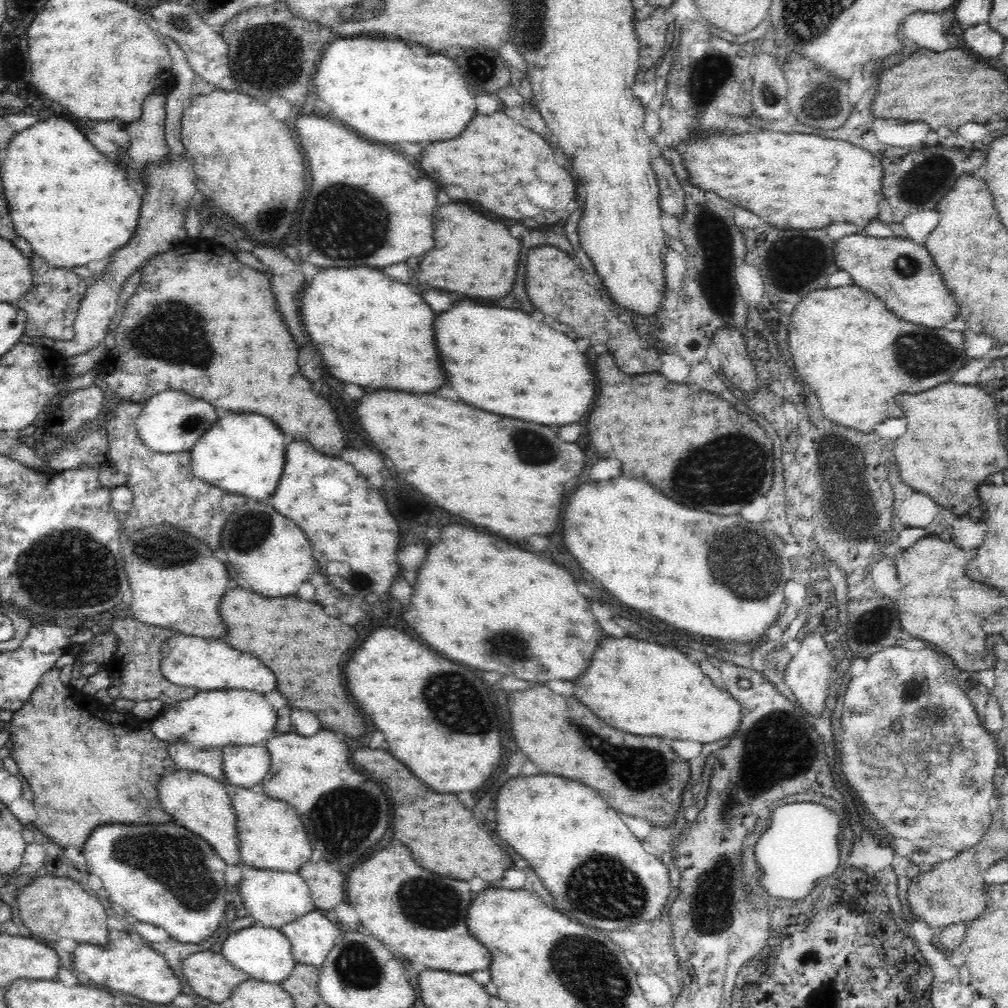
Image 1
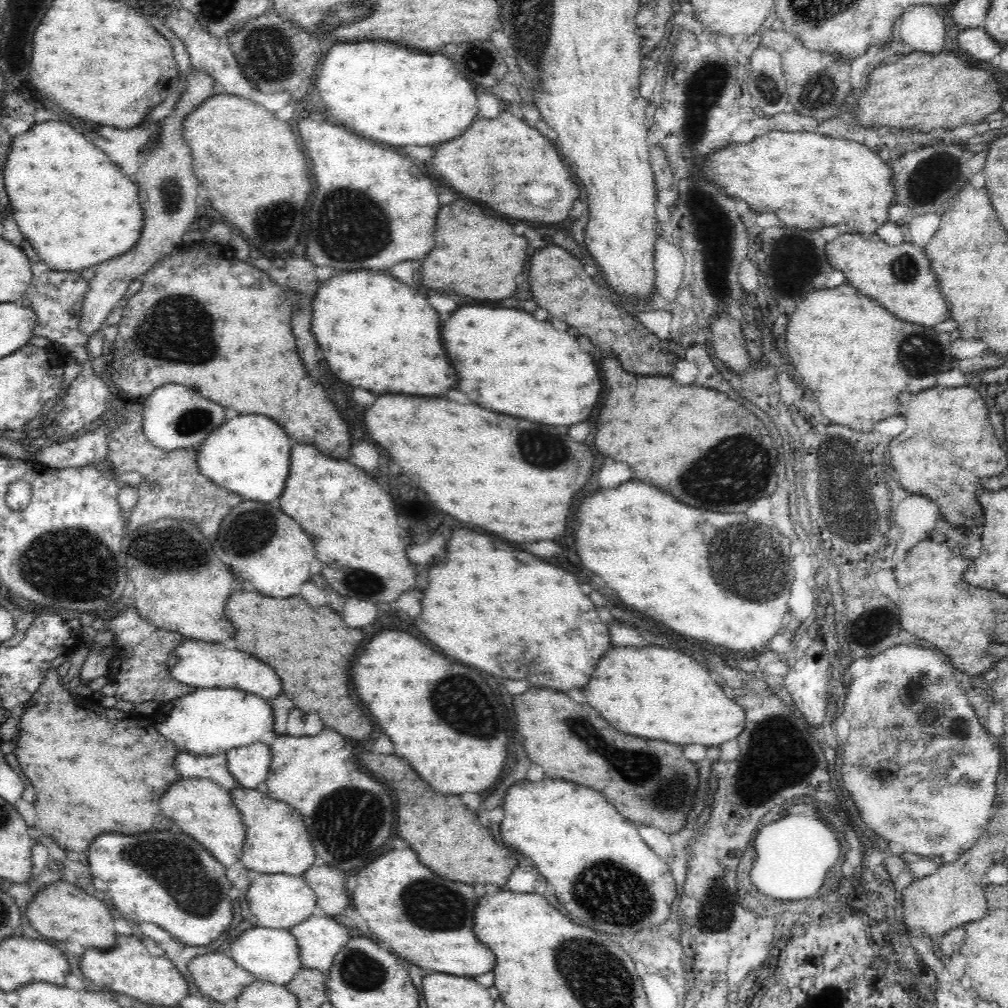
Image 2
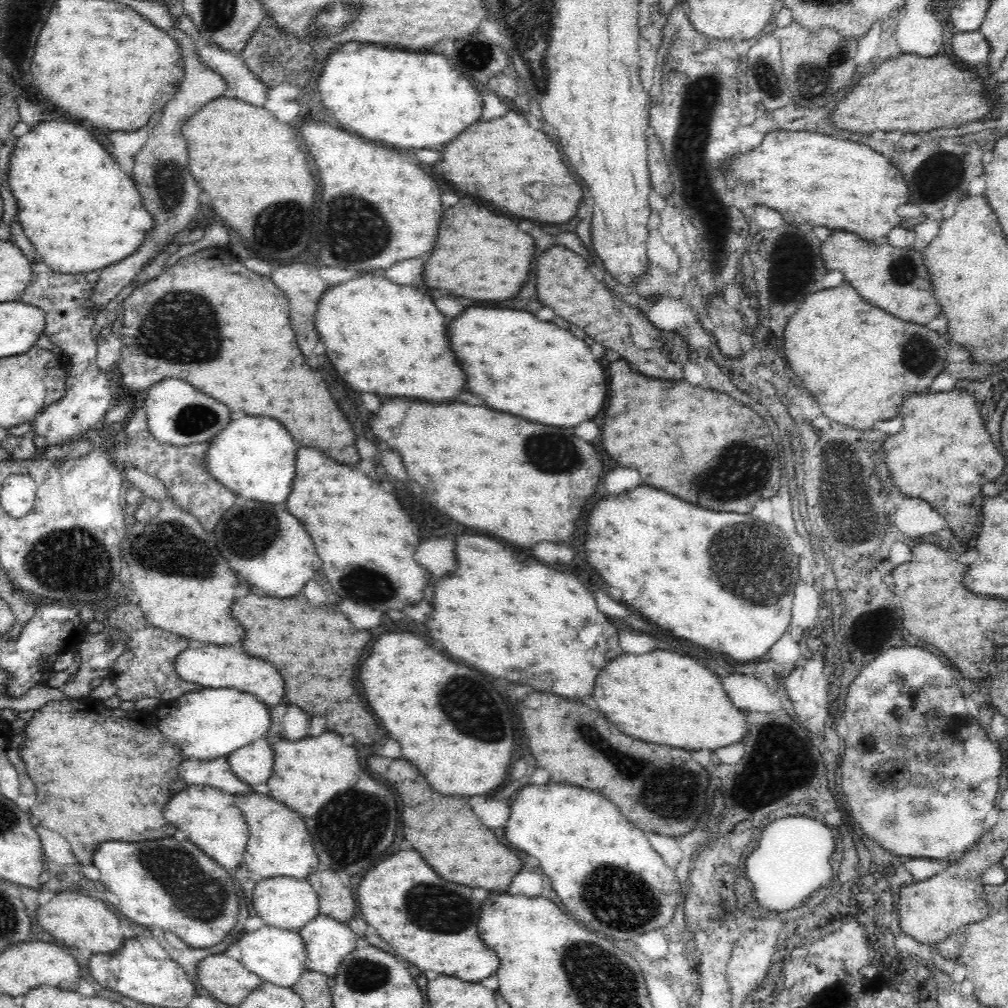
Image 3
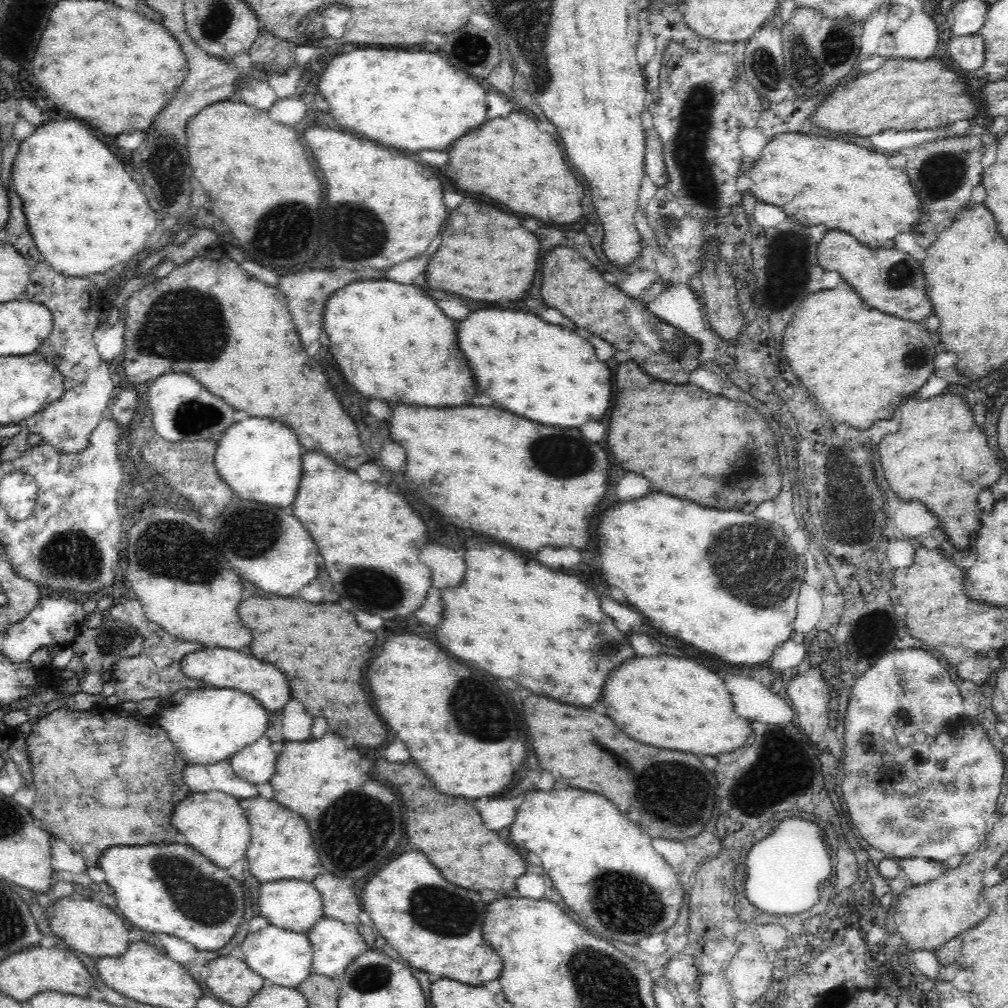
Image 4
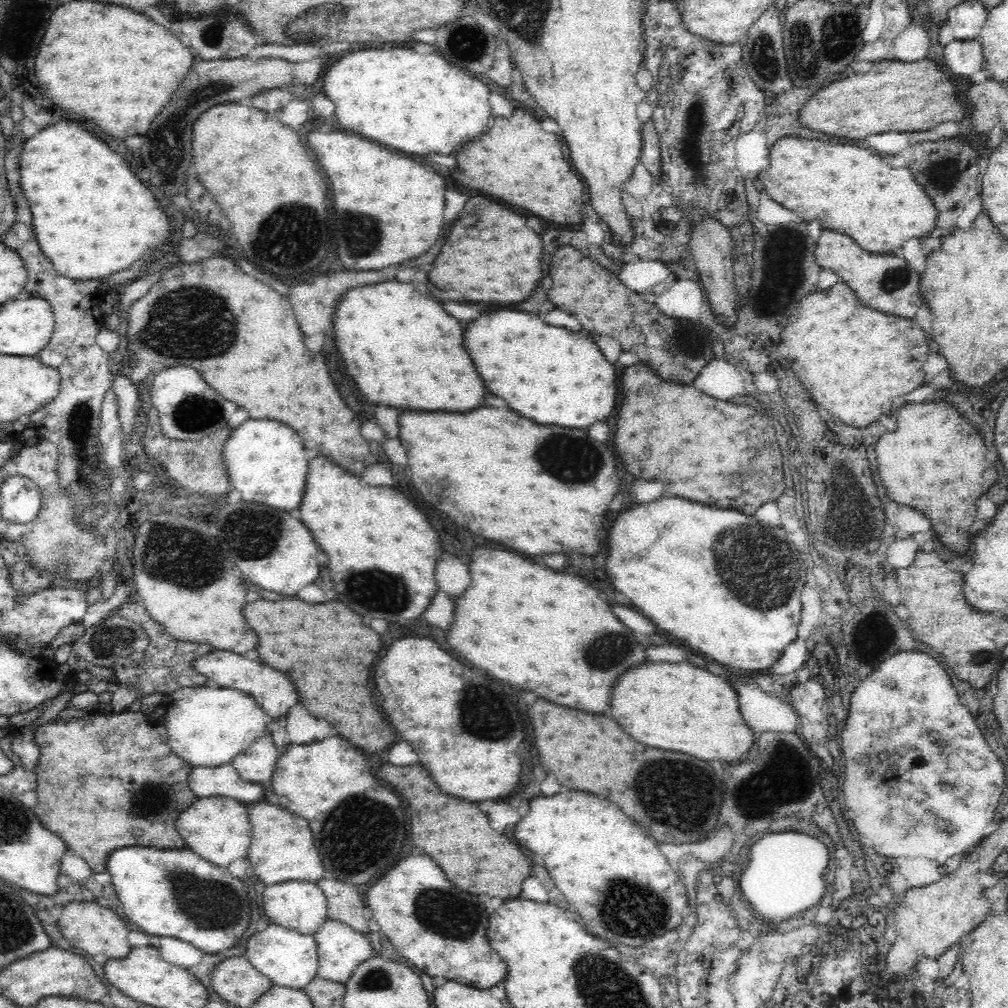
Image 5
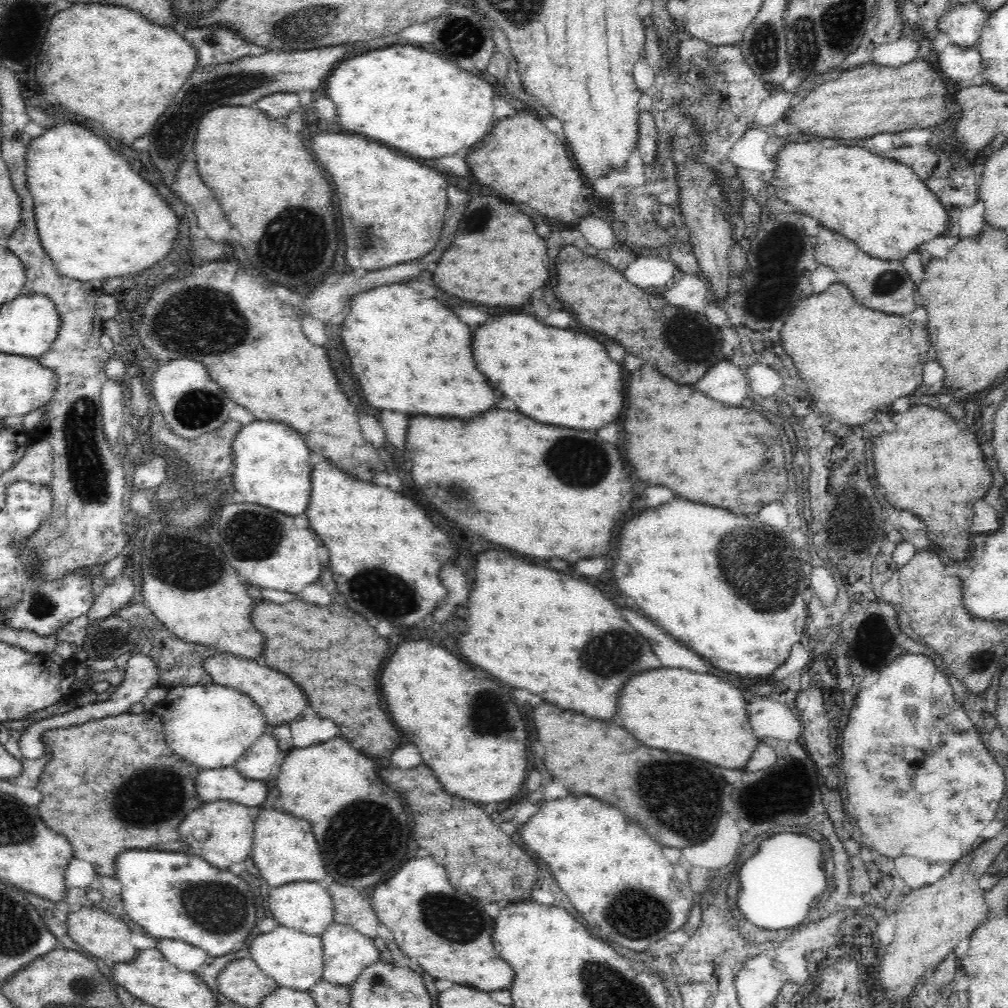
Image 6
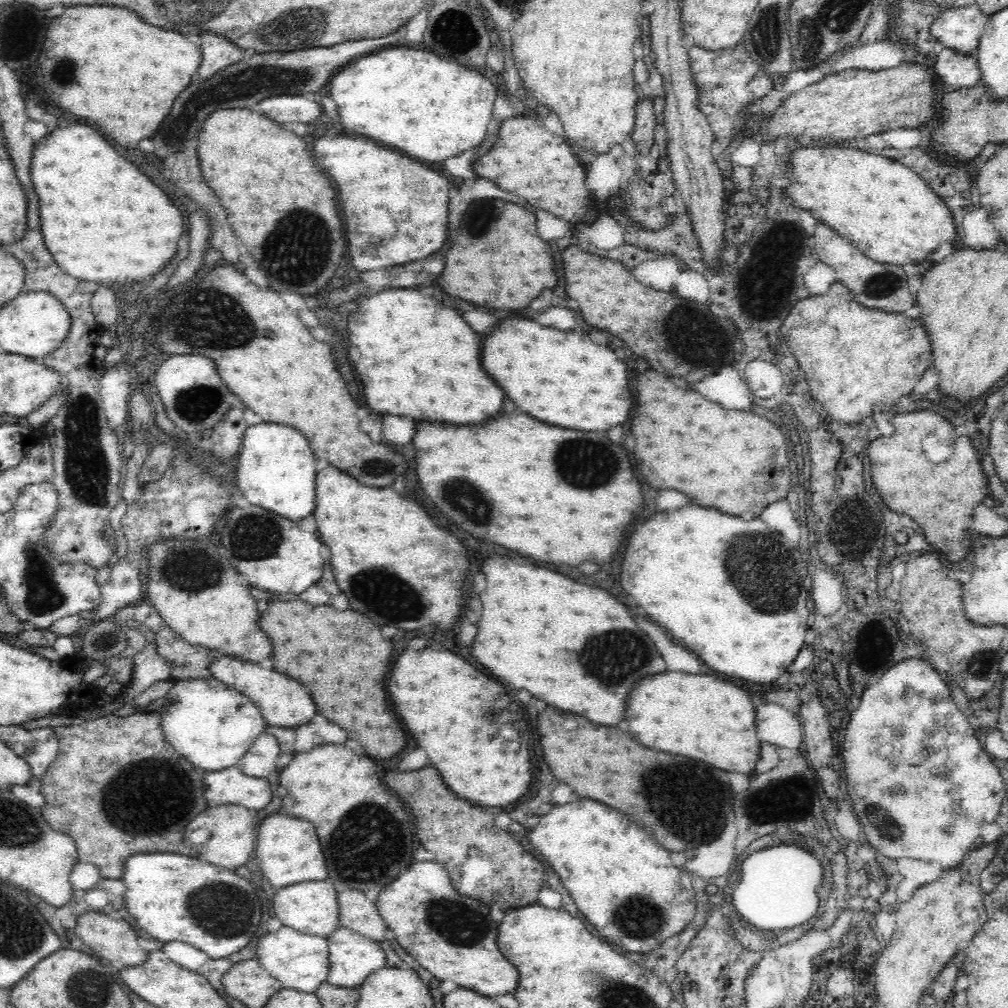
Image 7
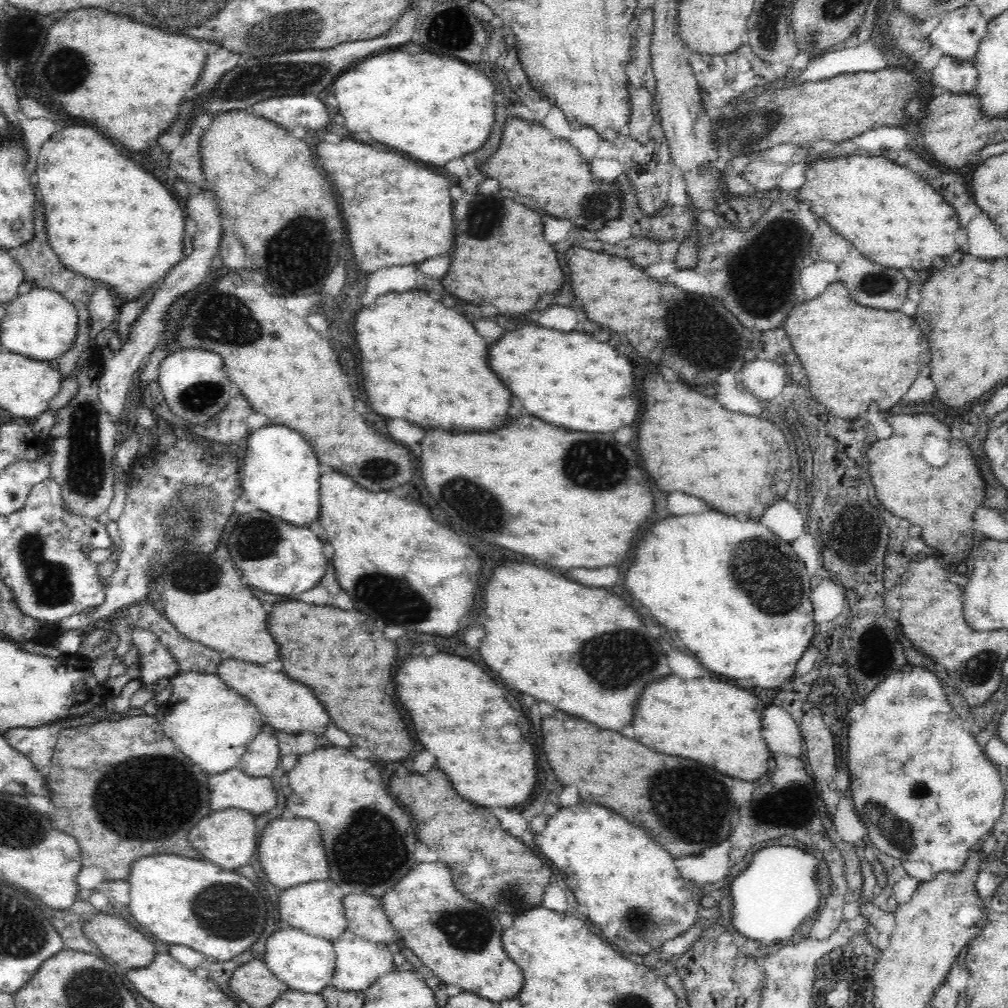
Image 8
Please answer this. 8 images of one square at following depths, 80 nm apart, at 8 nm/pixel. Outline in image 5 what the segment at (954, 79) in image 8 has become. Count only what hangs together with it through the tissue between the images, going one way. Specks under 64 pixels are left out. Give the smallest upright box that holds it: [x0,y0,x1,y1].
[944,38,983,80]

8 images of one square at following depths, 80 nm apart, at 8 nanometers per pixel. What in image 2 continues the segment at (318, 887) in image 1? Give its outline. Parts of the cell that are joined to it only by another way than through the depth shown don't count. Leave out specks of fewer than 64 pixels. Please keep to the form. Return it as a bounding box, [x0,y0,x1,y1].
[301,864,351,917]

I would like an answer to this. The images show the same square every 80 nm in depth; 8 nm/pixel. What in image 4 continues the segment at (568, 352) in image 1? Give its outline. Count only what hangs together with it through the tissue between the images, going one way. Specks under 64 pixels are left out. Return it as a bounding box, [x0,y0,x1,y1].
[456,310,610,428]

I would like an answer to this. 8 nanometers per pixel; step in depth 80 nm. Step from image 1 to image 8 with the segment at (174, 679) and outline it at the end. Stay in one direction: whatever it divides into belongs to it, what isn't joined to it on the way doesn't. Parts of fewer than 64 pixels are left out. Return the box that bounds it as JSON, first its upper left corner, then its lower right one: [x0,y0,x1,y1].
[216,657,330,736]

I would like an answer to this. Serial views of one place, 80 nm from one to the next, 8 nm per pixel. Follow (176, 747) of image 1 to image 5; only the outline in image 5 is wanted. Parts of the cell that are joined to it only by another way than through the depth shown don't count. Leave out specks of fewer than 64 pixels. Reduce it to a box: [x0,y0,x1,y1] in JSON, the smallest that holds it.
[188,763,264,804]

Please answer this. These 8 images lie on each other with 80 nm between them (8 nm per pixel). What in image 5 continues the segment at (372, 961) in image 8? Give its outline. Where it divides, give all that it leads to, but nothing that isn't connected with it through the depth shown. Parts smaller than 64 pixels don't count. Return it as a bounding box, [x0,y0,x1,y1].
[312,918,374,985]

